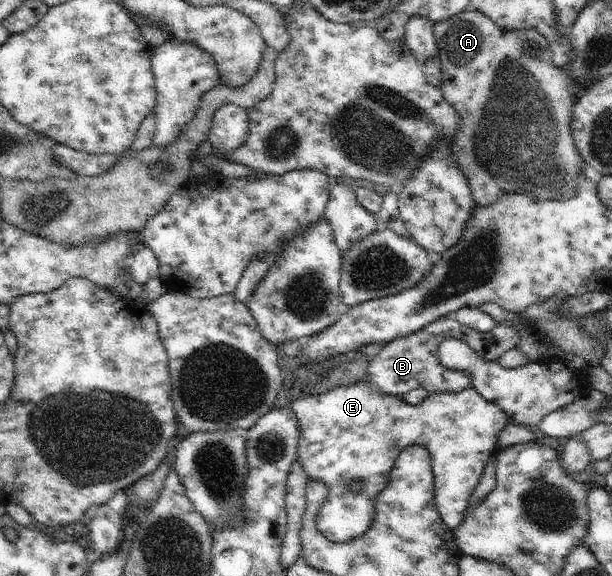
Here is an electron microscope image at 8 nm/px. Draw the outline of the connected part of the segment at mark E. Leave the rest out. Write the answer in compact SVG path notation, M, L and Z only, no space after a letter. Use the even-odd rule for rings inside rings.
M367 382L337 386L326 392L315 393L302 400L295 400L290 408L300 425L298 457L310 480L324 481L330 494L318 511L318 530L334 542L346 542L365 533L373 521L374 499L389 483L390 475L399 454L407 447L417 444L427 448L432 459L435 501L441 519L454 530L463 523L471 494L481 481L485 466L496 447L496 441L509 417L493 402L488 402L473 386L461 393L433 394L419 405L411 405L404 398L387 395ZM360 480L360 490L350 490L350 484Z

